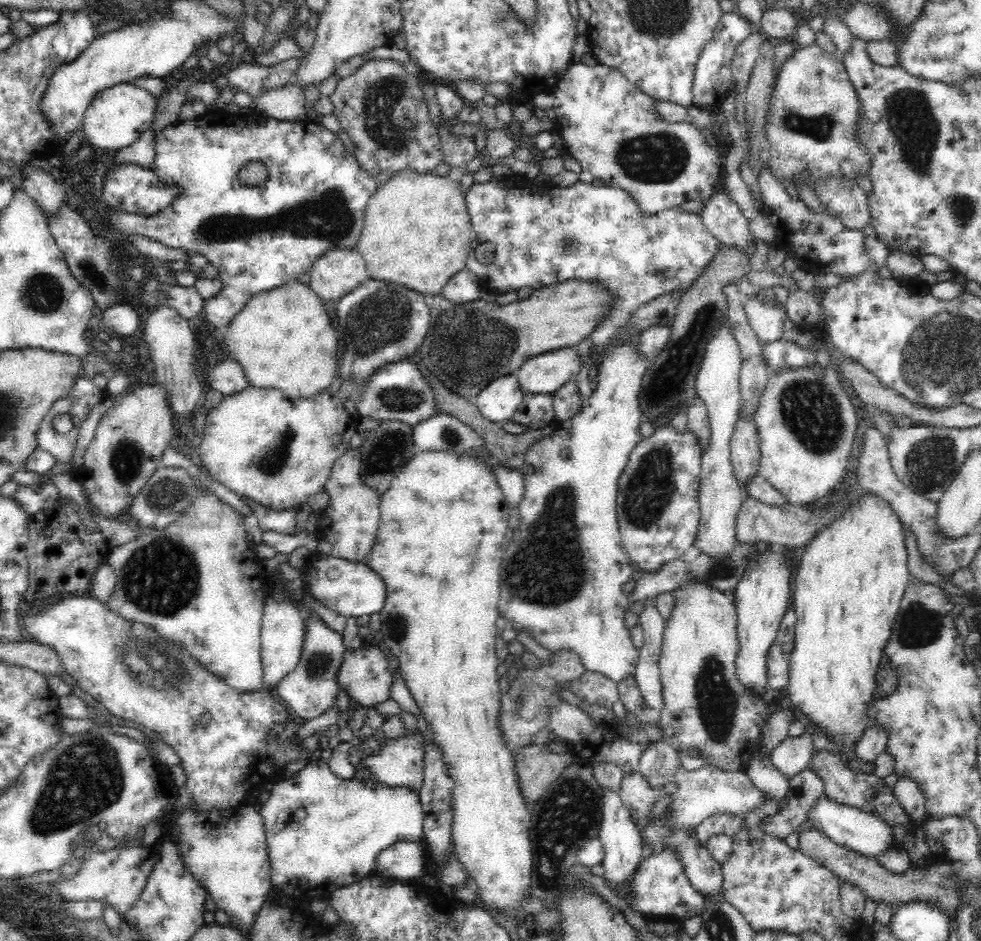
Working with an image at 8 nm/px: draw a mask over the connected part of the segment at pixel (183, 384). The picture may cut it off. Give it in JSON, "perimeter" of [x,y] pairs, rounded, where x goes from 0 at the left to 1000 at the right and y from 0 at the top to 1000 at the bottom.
{"perimeter":[[[165,325],[157,328],[149,340],[146,355],[152,370],[153,386],[158,390],[158,406],[167,411],[171,433],[181,444],[199,438],[211,412],[204,405],[203,396],[199,395],[200,371],[194,342],[186,338],[179,329]]]}

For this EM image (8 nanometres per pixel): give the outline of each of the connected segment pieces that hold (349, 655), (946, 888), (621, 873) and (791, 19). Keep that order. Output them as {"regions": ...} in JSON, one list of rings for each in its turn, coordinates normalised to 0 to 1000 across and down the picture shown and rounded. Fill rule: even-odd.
{"regions":[[[[382,682],[371,683],[361,693],[352,689],[351,704],[347,706],[345,730],[351,732],[361,746],[365,746],[366,750],[372,753],[377,752],[377,750],[383,750],[399,743],[398,733],[401,729],[402,721],[396,710],[396,699],[390,695],[390,689]]],[[[830,880],[814,886],[814,900],[822,910],[847,923],[858,936],[864,936],[875,942],[881,952],[888,954],[893,961],[900,956],[909,963],[919,963],[926,957],[936,955],[936,957],[946,957],[946,960],[956,962],[956,966],[967,974],[972,973],[980,962],[980,954],[978,954],[980,946],[978,946],[976,929],[969,925],[966,916],[948,918],[942,922],[928,920],[920,928],[909,928],[899,921],[894,914],[877,910],[862,900],[849,896],[844,888]]],[[[614,838],[613,877],[609,889],[616,902],[615,922],[622,944],[632,944],[638,935],[647,929],[648,921],[654,914],[655,889],[651,885],[646,869],[633,852],[631,842]]],[[[785,9],[778,12],[774,33],[780,40],[790,44],[806,39],[810,30],[818,24],[813,15],[806,9]]]]}

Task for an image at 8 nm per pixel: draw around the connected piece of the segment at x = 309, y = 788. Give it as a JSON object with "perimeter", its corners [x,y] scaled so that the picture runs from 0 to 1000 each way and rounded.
{"perimeter":[[[319,807],[306,820],[273,836],[275,848],[262,860],[268,869],[273,912],[277,921],[275,934],[282,949],[311,953],[314,956],[334,956],[346,944],[367,937],[382,925],[383,910],[404,895],[429,895],[432,883],[432,862],[427,842],[416,837],[394,837],[387,832],[361,827],[349,829],[330,809]]]}

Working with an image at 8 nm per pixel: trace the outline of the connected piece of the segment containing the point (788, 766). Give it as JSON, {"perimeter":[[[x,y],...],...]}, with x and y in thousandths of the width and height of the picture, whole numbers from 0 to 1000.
{"perimeter":[[[821,779],[818,782],[804,783],[791,791],[788,796],[785,806],[787,812],[805,829],[826,811],[826,803],[830,798],[829,782]]]}

